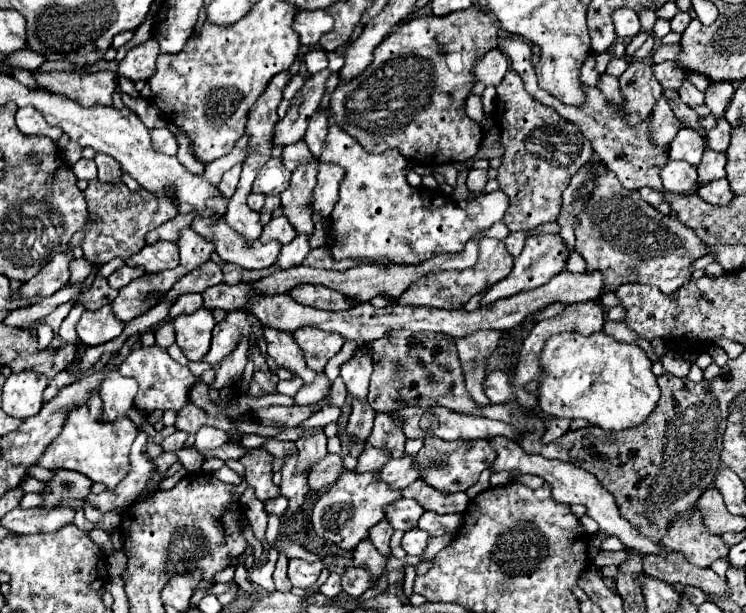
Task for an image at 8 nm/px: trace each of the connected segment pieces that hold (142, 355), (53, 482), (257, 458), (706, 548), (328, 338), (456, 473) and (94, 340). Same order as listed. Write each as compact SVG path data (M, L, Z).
M152 345L152 347L140 347L130 351L130 355L126 357L126 361L118 367L118 371L126 377L134 377L138 381L138 393L136 393L136 407L140 411L154 411L154 409L174 409L180 411L186 403L188 403L188 393L190 387L194 385L194 375L188 367L178 365L168 351Z
M54 469L54 477L46 481L46 489L40 491L44 501L38 505L40 509L54 509L68 499L84 501L84 495L90 493L92 481L78 471L68 469Z
M252 449L252 451L246 451L238 461L246 469L248 487L254 489L254 495L262 503L266 503L268 499L276 499L280 495L280 489L272 483L272 461L274 461L274 457L268 451Z
M694 513L692 519L676 519L662 543L684 553L686 561L698 567L710 567L716 559L728 559L726 543L722 541L722 537L714 537L708 533L700 513Z
M300 327L300 331L294 331L294 341L298 341L298 347L306 359L306 365L322 373L326 363L340 353L344 345L344 337L336 333L328 333L316 327Z
M426 439L422 449L414 455L416 467L420 467L420 479L440 493L458 493L472 487L480 473L492 465L496 451L486 439L464 439L464 443L448 443L444 439Z
M104 305L96 311L84 311L76 331L86 347L96 347L116 339L124 329L124 321L112 315L112 305Z

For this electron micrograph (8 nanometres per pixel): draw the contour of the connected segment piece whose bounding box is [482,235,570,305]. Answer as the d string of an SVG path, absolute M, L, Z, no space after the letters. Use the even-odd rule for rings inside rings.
M560 235L530 237L526 241L520 257L514 259L512 275L508 275L508 279L502 279L500 283L496 283L496 287L490 287L482 297L482 305L490 305L490 303L494 303L498 299L506 299L510 295L530 291L530 289L536 289L536 287L548 283L548 279L552 279L552 275L558 275L560 271L564 271L568 255L570 255L570 251L568 251L568 247L564 247L564 241L560 239Z

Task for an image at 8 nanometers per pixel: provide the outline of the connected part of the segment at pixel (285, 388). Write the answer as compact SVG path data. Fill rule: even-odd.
M294 377L294 379L290 379L290 381L279 380L276 386L276 392L278 394L294 397L300 387L302 387L302 381L300 381L300 379L296 379L296 377ZM296 381L298 381L298 383L296 383Z

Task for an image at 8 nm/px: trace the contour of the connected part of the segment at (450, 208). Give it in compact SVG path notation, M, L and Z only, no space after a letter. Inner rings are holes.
M330 121L328 129L328 139L324 141L324 151L322 157L328 157L330 163L336 163L344 167L344 179L340 183L340 199L334 205L334 211L330 215L330 229L328 229L328 239L326 245L330 247L330 253L336 261L340 259L370 259L376 265L420 265L422 261L430 259L434 253L458 253L460 249L466 247L468 239L474 233L486 231L492 227L492 223L500 221L508 209L508 197L502 191L486 193L476 199L468 201L468 211L456 207L450 199L444 199L438 191L424 191L418 187L412 187L406 181L408 175L408 159L400 155L396 149L388 149L384 153L368 153L356 139L352 139L346 131L340 131L336 123ZM418 241L430 241L430 249L418 249Z

